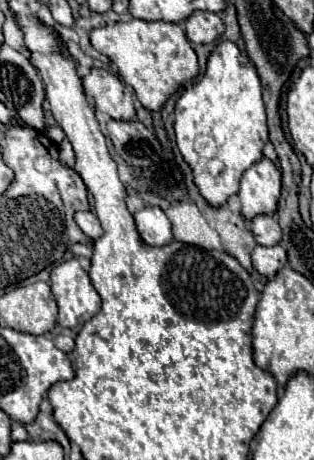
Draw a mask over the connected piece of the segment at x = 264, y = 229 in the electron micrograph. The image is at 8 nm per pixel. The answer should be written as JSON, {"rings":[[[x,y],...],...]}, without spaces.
{"rings":[[[257,215],[251,219],[251,233],[259,245],[271,247],[281,239],[281,227],[271,215]]]}

